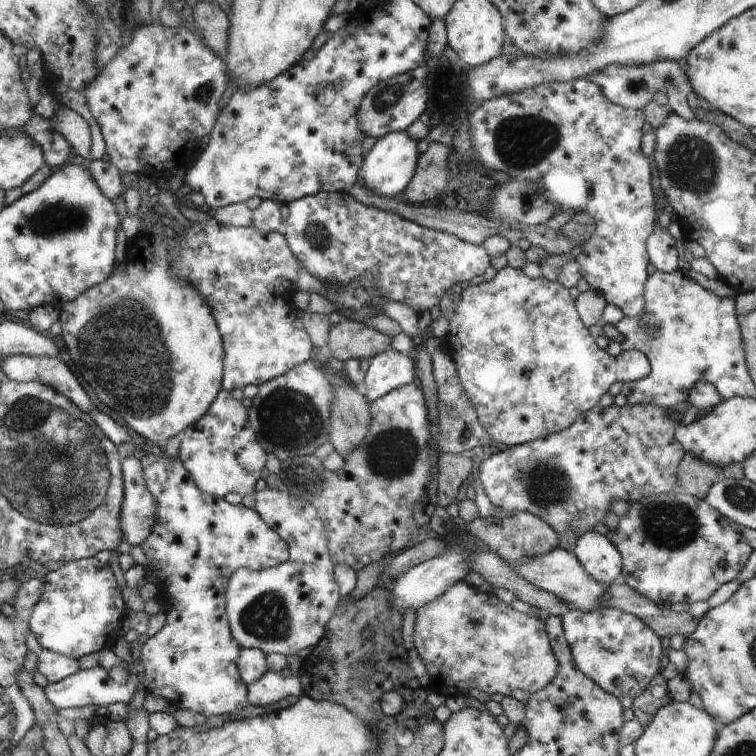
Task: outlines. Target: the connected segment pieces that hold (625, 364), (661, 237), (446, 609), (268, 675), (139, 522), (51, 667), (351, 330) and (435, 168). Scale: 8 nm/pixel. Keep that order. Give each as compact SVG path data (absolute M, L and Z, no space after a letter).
M509 265L500 271L496 271L496 275L490 281L483 281L478 285L473 285L464 290L459 290L460 300L455 305L455 316L449 320L450 330L444 337L446 351L452 357L456 365L460 384L463 386L466 396L470 398L470 402L474 404L478 420L482 424L482 428L489 434L490 439L506 446L514 447L524 443L532 442L538 438L546 438L548 435L562 432L568 427L572 427L581 415L592 410L598 404L598 400L608 392L608 388L614 382L637 381L649 375L650 364L649 359L643 352L626 351L620 356L610 356L607 350L600 350L594 342L594 338L590 336L590 332L586 330L587 325L580 322L576 308L574 308L574 300L570 298L565 285L561 285L558 281L549 281L544 277L531 279L522 269L515 269Z
M662 228L654 230L654 234L646 240L650 262L656 266L657 271L669 273L678 269L676 244L674 237Z
M464 580L458 581L453 587L450 587L440 598L433 600L432 603L426 603L425 607L415 610L415 626L414 626L414 648L418 651L422 664L426 667L429 674L431 685L434 684L434 688L442 690L445 695L466 695L468 690L482 690L486 694L492 695L498 692L502 696L512 694L512 690L526 690L526 692L534 693L538 690L542 690L545 686L550 684L550 681L556 676L558 672L558 663L556 657L552 652L552 647L549 643L548 635L546 634L545 623L538 620L538 617L533 617L530 614L516 612L514 608L502 604L493 591L487 588L475 589Z
M266 671L249 686L250 706L266 706L287 696L302 696L298 676L284 676L281 672Z
M134 456L124 459L126 502L122 512L122 530L132 546L142 546L153 535L158 525L161 505L148 488L144 466Z
M48 648L39 655L38 673L47 676L51 683L62 682L82 670L82 662L74 656L66 656Z
M345 319L343 322L331 325L327 345L332 358L336 358L336 360L345 362L352 359L366 358L366 360L371 361L373 356L386 351L391 346L391 337L369 327L367 324Z
M440 143L428 145L418 163L417 174L404 190L404 196L410 204L424 205L424 202L430 202L442 194L448 184L448 154L448 148Z

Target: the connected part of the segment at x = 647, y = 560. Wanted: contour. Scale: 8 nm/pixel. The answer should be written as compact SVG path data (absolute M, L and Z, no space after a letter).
M684 492L662 493L660 496L653 494L645 496L644 499L638 500L637 503L631 502L626 516L620 517L620 523L618 524L618 528L616 528L616 532L610 531L607 535L610 536L610 540L614 540L614 545L618 546L618 549L624 557L625 571L622 572L622 576L624 576L626 584L630 588L633 588L640 596L645 596L646 599L651 600L654 604L661 607L676 604L676 602L686 602L686 604L691 605L693 602L698 602L699 600L707 601L720 586L726 584L726 582L734 581L741 575L748 562L748 556L753 554L753 549L748 544L746 538L734 530L730 526L730 522L726 520L726 517L722 516L722 513L718 512L709 501L690 496L690 494Z

